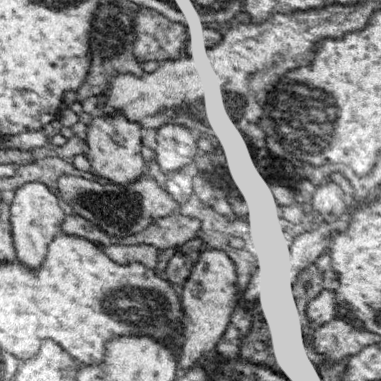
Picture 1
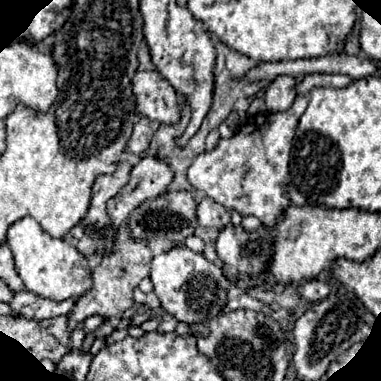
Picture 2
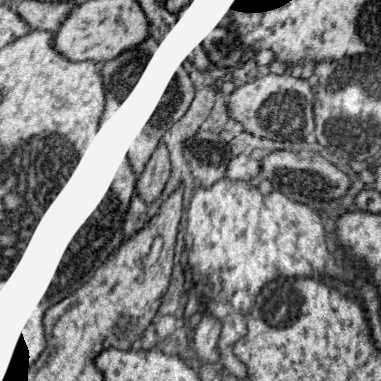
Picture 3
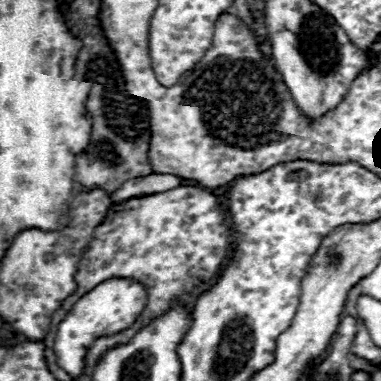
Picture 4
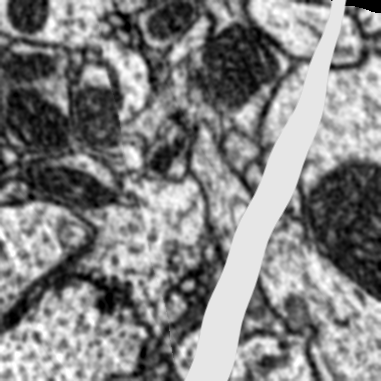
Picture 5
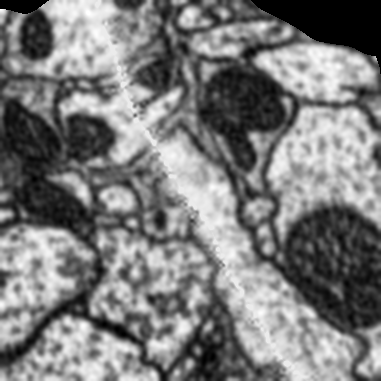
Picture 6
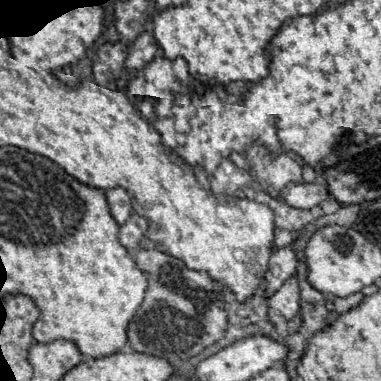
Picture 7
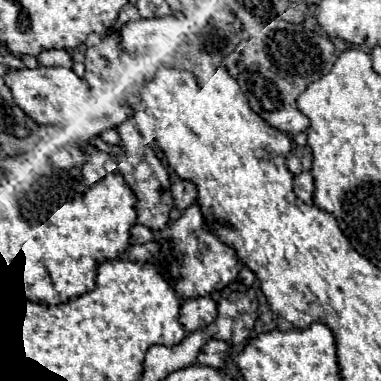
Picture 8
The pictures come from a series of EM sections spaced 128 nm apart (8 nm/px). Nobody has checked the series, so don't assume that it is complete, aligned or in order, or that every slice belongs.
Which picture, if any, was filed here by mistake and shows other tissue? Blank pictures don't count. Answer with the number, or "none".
4

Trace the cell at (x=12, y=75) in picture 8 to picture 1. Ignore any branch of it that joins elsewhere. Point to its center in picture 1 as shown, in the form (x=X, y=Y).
(x=114, y=150)

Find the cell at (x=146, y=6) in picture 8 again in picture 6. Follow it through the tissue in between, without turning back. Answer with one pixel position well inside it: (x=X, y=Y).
(x=191, y=19)

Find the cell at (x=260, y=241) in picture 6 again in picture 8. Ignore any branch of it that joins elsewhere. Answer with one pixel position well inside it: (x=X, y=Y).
(x=304, y=185)

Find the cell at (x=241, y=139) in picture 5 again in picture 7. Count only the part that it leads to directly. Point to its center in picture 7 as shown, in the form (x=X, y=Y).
(x=131, y=233)

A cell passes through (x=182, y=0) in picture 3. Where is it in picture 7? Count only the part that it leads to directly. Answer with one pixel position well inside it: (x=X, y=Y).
(x=183, y=313)

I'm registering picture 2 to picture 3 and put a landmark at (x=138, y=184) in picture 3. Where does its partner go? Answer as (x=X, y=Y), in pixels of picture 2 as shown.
(x=124, y=160)

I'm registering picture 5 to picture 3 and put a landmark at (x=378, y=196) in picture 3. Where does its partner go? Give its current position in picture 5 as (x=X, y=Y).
(x=20, y=191)

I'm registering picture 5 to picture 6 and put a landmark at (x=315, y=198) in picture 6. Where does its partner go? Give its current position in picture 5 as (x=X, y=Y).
(x=354, y=165)

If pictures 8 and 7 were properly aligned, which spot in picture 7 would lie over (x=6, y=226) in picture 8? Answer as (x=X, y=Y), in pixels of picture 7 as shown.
(x=335, y=111)

